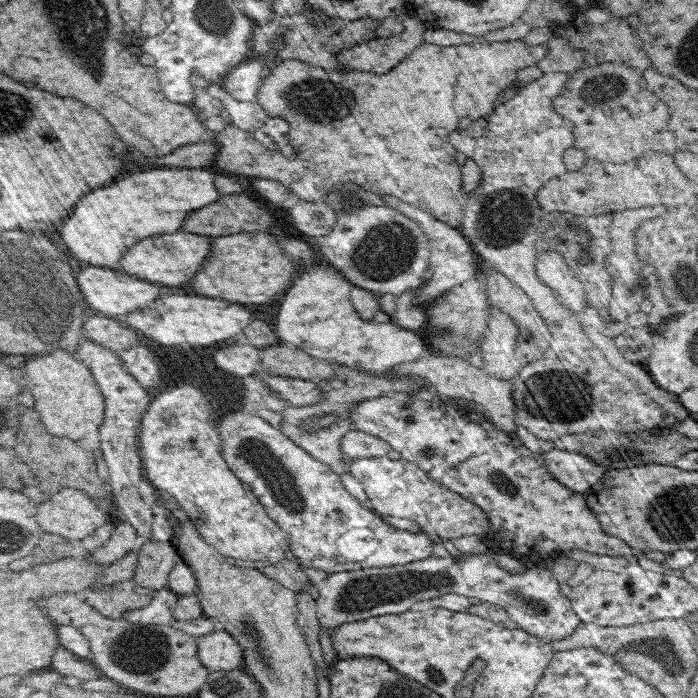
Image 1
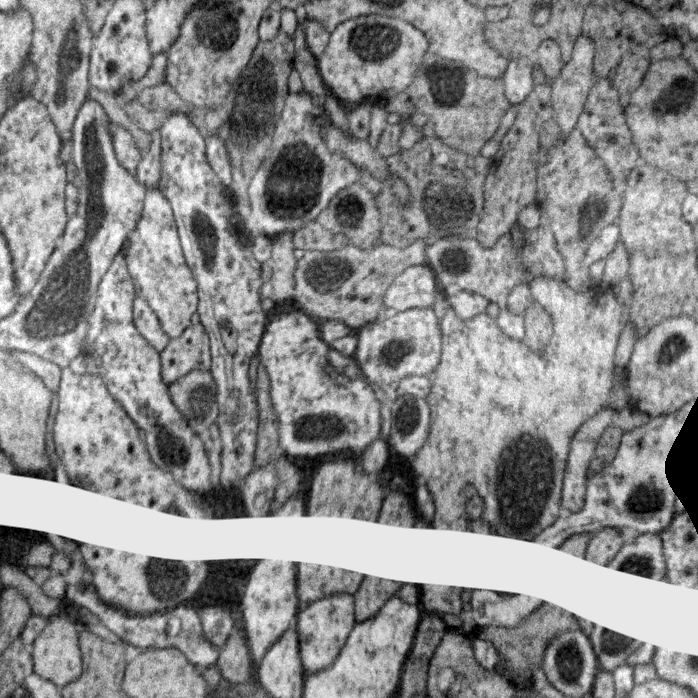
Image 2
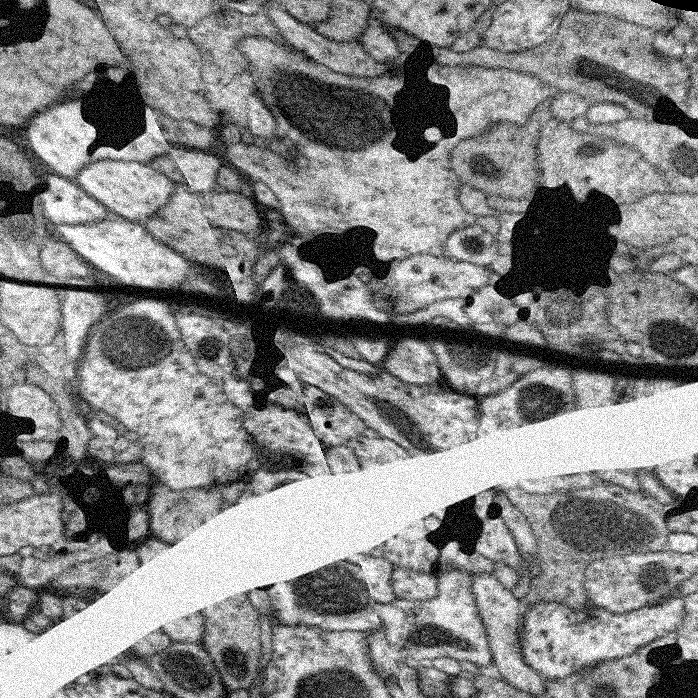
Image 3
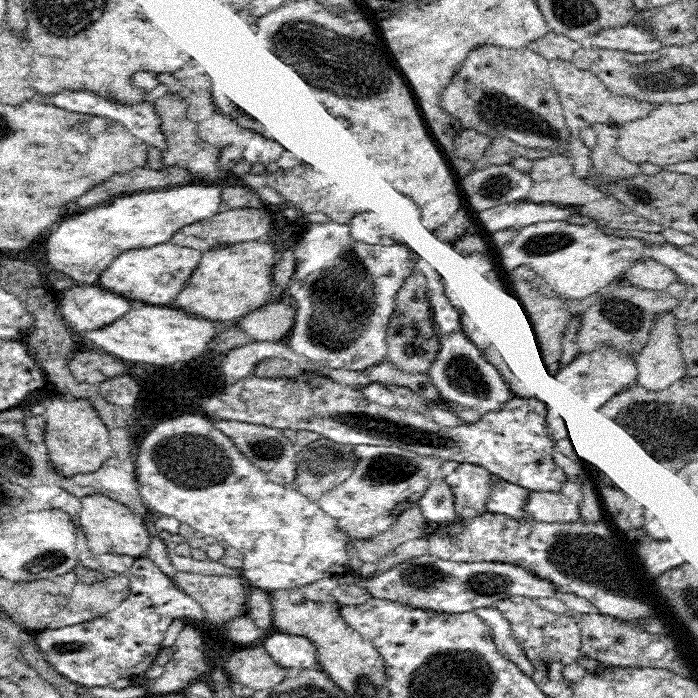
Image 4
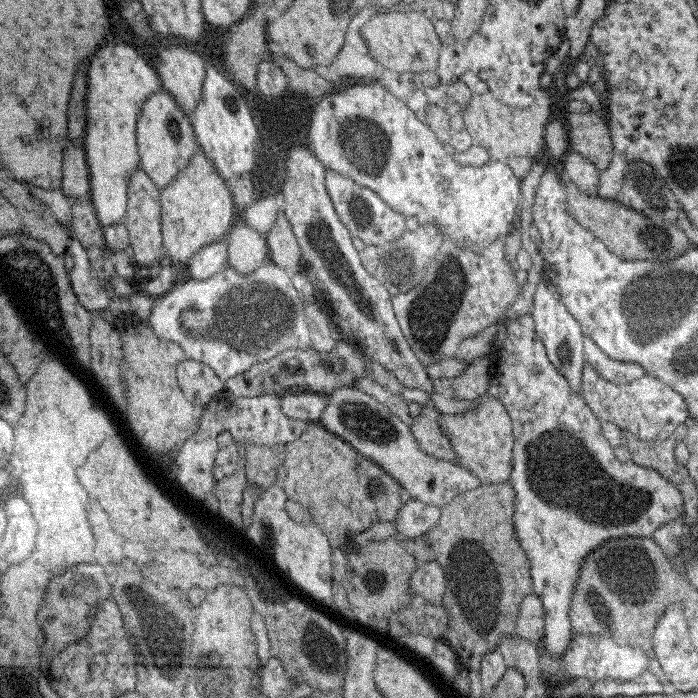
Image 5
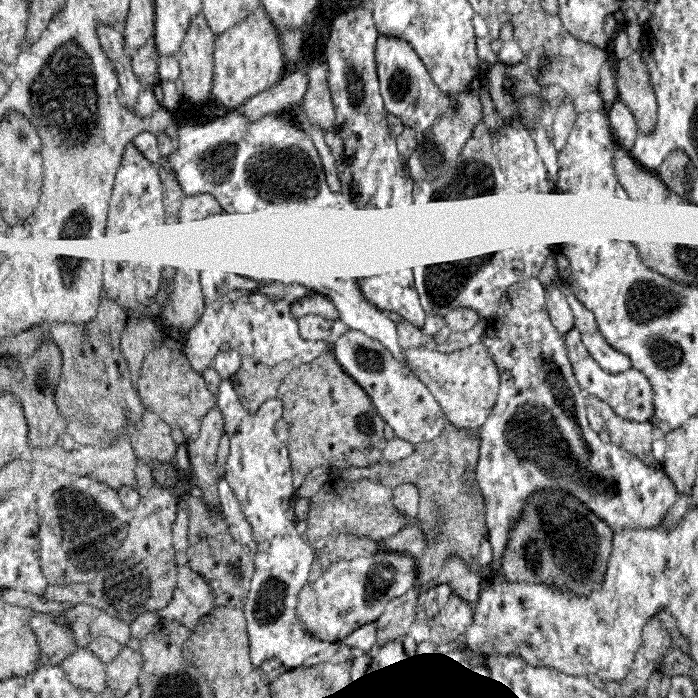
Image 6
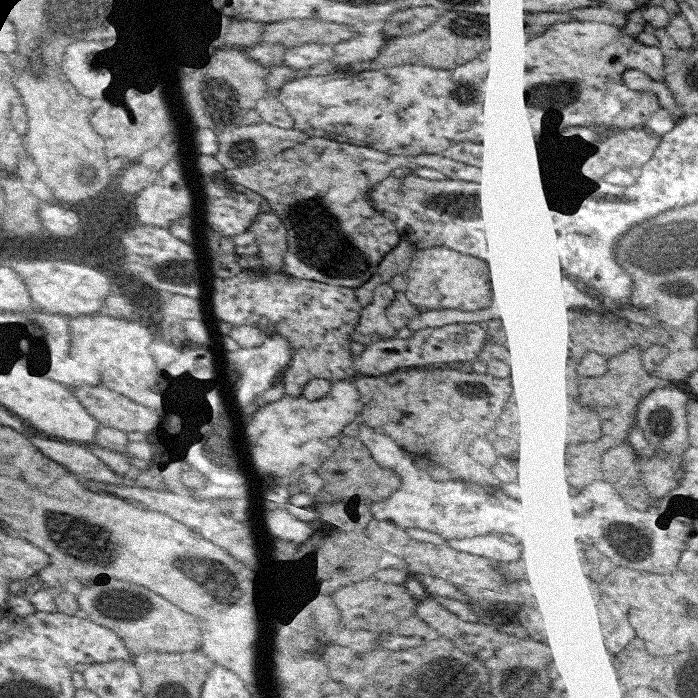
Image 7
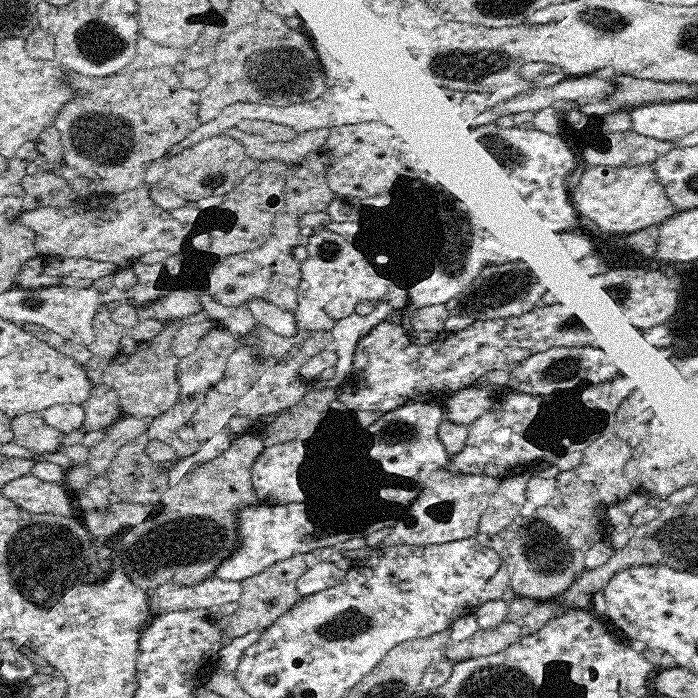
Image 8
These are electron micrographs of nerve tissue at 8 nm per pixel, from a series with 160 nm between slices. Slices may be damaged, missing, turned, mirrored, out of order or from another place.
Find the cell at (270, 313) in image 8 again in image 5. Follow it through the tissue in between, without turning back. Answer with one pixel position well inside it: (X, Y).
(295, 559)

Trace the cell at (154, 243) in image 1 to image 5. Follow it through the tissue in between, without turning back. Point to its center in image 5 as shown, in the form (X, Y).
(166, 141)

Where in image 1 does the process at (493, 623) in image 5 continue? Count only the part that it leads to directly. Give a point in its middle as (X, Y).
(621, 450)

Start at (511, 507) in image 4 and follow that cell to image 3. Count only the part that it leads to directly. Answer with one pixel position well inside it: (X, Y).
(304, 587)

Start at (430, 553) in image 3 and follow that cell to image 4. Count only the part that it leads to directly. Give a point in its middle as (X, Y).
(470, 483)

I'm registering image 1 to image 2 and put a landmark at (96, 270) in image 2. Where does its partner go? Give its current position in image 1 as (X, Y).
(408, 566)

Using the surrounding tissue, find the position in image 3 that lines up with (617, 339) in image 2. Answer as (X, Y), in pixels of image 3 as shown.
(529, 81)

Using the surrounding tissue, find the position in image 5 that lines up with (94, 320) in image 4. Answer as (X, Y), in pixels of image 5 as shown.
(200, 91)

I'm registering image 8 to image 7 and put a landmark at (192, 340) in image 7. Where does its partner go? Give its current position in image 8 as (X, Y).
(522, 268)

